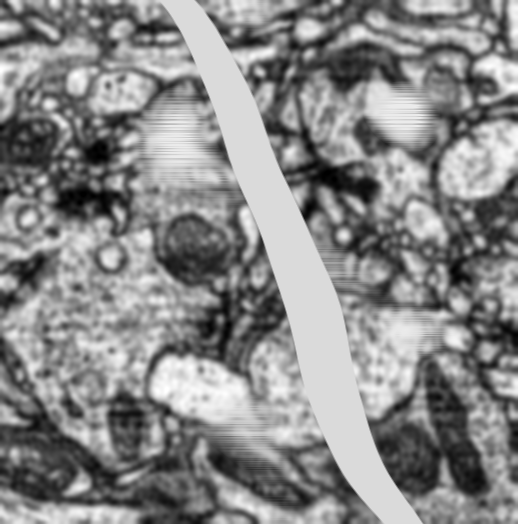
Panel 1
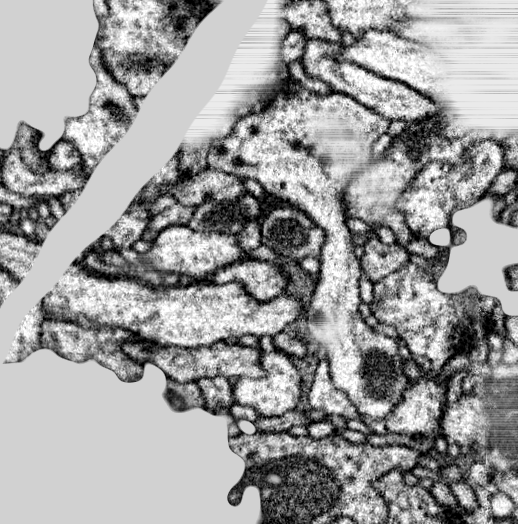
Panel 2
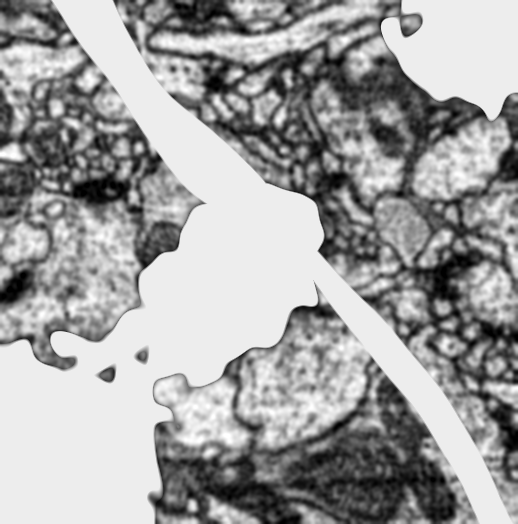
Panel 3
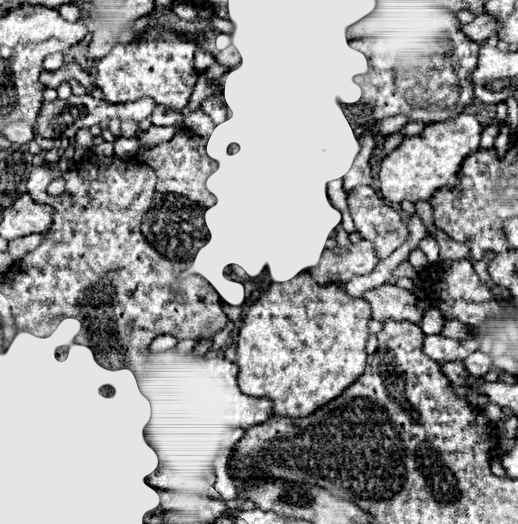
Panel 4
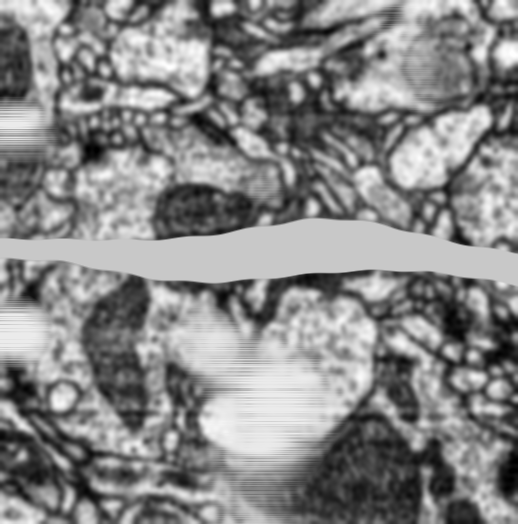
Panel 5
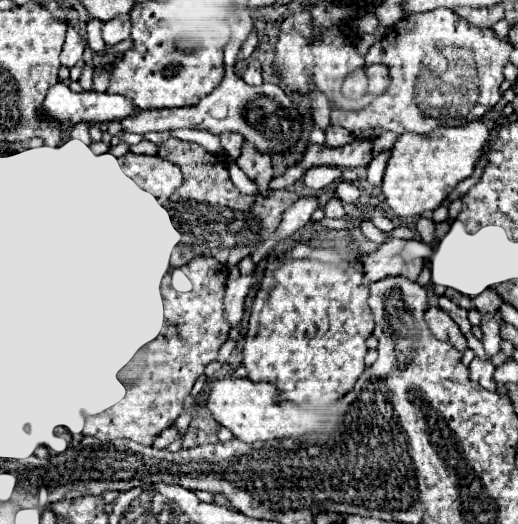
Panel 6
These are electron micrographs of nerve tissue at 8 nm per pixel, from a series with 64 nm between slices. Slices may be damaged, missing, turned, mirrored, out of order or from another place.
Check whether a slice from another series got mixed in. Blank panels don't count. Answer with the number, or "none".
2

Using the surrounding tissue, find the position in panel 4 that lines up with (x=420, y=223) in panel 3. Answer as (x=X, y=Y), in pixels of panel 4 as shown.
(x=394, y=224)

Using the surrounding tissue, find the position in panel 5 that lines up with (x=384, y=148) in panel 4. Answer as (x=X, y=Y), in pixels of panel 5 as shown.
(x=396, y=136)

